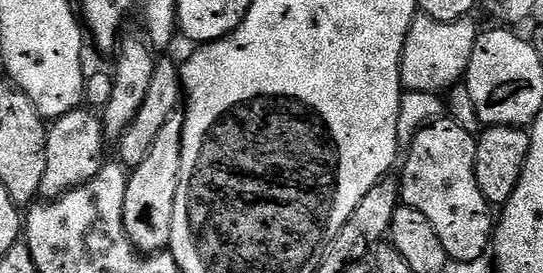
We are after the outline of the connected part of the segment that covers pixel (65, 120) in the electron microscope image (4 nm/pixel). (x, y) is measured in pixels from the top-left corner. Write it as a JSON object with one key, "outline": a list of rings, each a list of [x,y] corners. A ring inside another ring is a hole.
{"outline":[[[79,108],[53,119],[46,132],[44,176],[40,180],[41,197],[46,200],[61,198],[63,194],[95,178],[104,165],[102,142],[102,119],[89,109]]]}

